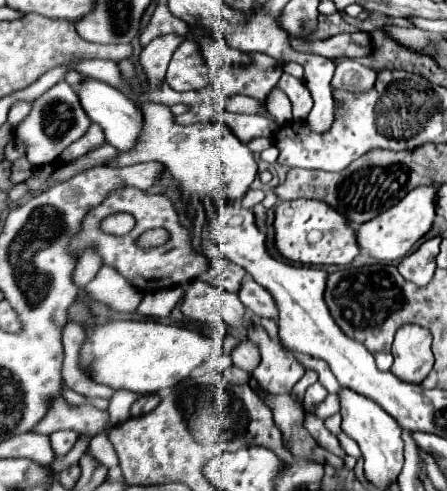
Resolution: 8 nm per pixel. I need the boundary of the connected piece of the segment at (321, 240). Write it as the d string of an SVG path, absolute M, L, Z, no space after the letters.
M294 199L276 203L276 249L302 265L348 265L360 253L356 227L324 201Z

